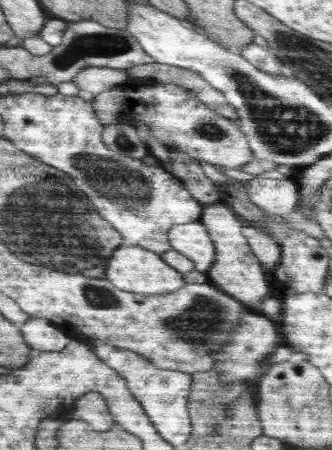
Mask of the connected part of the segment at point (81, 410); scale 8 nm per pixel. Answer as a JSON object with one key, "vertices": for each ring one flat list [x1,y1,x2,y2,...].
{"vertices":[[88,392,81,395,75,404,73,418,90,423,94,431,106,431,110,427,116,427,114,417,109,413,105,399,99,393]]}

